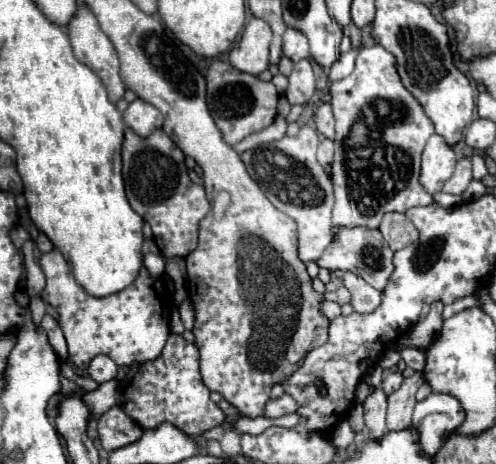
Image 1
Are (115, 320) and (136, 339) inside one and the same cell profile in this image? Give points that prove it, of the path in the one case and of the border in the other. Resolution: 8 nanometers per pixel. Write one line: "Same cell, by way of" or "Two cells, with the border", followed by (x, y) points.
Same cell, by way of (130, 326)

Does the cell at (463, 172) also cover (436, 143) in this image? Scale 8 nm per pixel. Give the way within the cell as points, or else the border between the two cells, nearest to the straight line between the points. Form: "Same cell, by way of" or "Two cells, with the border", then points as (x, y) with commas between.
Two cells, with the border (442, 194), (444, 184), (452, 177), (452, 174), (454, 173), (457, 164), (457, 159), (459, 156)

